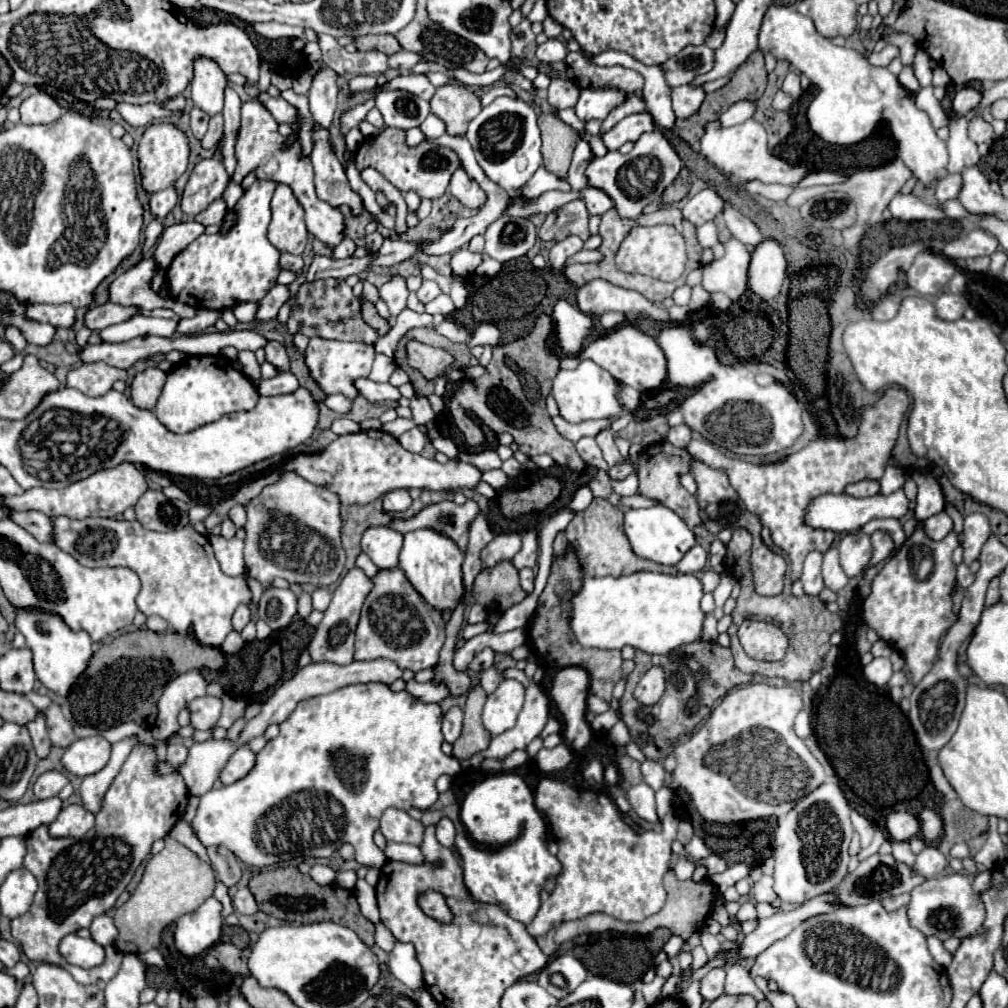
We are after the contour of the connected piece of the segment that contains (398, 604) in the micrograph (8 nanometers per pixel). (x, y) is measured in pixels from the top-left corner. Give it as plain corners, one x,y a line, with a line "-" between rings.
383,570
371,578
373,588
367,594
361,620
355,630
355,660
391,658
403,670
409,668
419,672
439,662
439,652
445,642
445,622
437,610
431,610
427,602
409,584
405,574
395,570

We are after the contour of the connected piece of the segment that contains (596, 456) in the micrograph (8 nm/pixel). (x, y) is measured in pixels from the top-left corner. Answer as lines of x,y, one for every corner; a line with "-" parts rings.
581,438
581,440
575,444
575,448
577,448
579,456
581,456
589,466
595,466
595,468
599,468
599,470
609,472
609,468
611,468
611,466
603,460
601,450
599,450
599,446
597,446
595,438

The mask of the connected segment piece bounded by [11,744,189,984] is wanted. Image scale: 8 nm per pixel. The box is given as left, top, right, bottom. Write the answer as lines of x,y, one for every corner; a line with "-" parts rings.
139,744
133,748
133,752
129,754
121,772
117,774
117,778
113,780
113,784
105,792
103,802
101,802
101,810
95,816
95,826
83,838
53,838
49,834
49,826
39,826
27,834
27,854
25,854
23,866
31,874
35,874
35,878
39,882
39,890
35,894
35,900
33,900
29,912
11,920
11,930
13,930
15,942
21,946
23,954
31,962
59,964
59,966
67,968
79,984
95,984
99,978
111,980
119,972
117,964
95,968
95,972
85,970
85,968
77,968
77,966
67,966
67,962
63,962
63,958
59,958
59,950
57,950
59,940
63,938
63,934
71,934
83,926
89,926
95,916
105,914
115,904
119,894
131,882
141,860
149,854
151,844
155,840
167,836
167,832
181,818
181,812
185,812
187,800
189,800
187,794
189,794
187,786
179,774
159,774
155,746

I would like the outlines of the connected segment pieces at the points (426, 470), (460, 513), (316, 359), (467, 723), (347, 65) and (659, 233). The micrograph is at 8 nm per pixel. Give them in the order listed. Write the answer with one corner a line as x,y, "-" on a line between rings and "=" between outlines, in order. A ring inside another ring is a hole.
361,430
343,434
327,448
315,454
295,454
283,462
283,470
291,470
311,484
323,486
339,496
341,504
369,504
395,488
425,488
425,490
457,490
475,488
481,472
465,462
439,464
421,454
407,452
395,436
383,430
=
443,500
437,504
425,506
421,512
417,512
413,518
397,518
389,526
401,534
431,528
447,538
451,538
461,552
467,550
467,538
469,538
469,526
475,520
475,514
479,512
477,502
467,500
465,504
455,504
453,500
=
311,338
309,346
305,350
307,370
309,370
311,378
317,382
317,386
325,394
345,394
349,400
355,400
359,396
355,382
359,378
369,376
373,358
375,358
375,348
371,344
359,344
359,342
339,342
339,340
=
481,686
471,688
467,694
467,704
465,704
465,720
463,720
463,732
453,744
453,756
457,760
465,760
481,750
485,750
491,742
491,734
485,730
481,722
481,712
483,712
483,702
487,700
487,694
=
317,34
317,44
323,52
323,62
329,64
337,74
381,74
387,66
387,56
381,52
347,52
329,34
=
651,226
651,228
633,228
629,236
623,240
617,256
615,256
617,268
623,272
633,274
645,274
657,280
677,280
687,264
685,254
685,242
683,236
673,226

